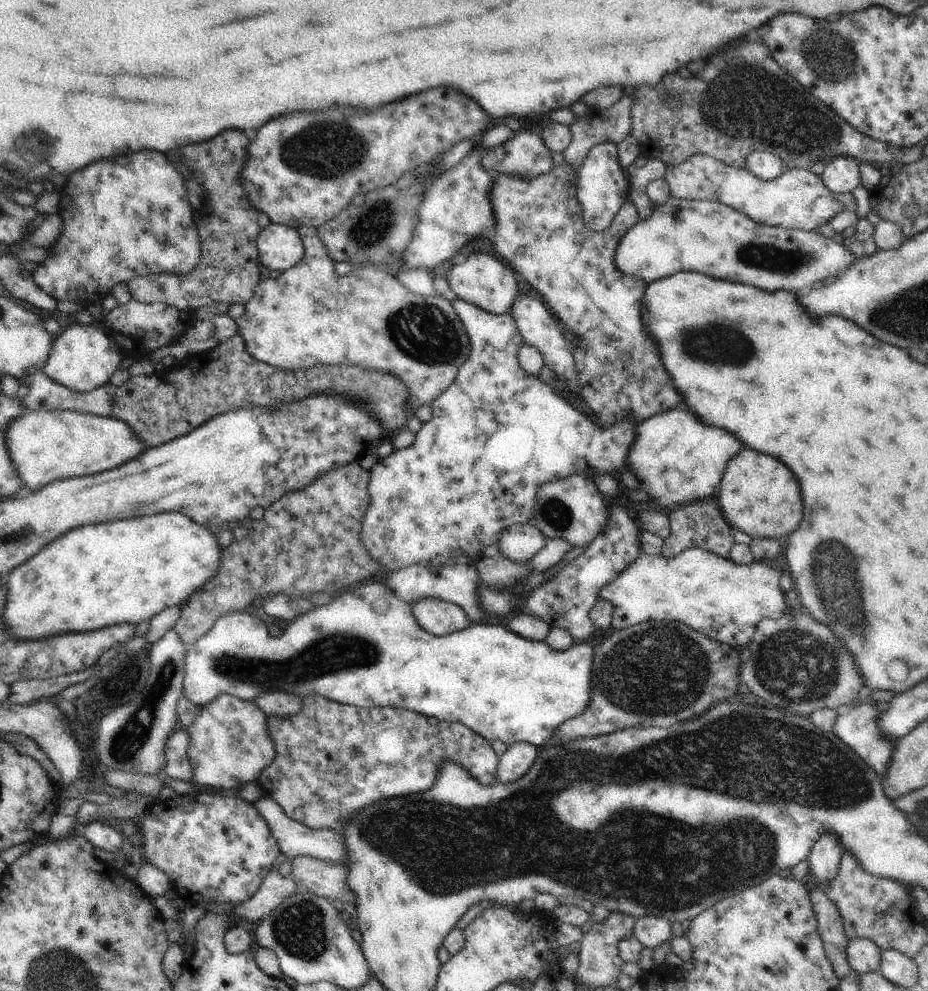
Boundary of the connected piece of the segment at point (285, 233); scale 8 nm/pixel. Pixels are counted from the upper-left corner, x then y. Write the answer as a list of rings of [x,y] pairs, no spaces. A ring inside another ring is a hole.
[[[271,223],[266,226],[258,234],[256,245],[259,262],[265,273],[285,272],[300,263],[305,254],[297,230],[284,224]]]

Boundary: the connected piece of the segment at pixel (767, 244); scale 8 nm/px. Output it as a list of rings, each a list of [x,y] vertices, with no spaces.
[[[670,196],[666,204],[655,206],[652,216],[639,220],[634,228],[630,228],[621,240],[619,250],[616,250],[616,268],[624,272],[624,276],[642,278],[646,284],[669,278],[680,272],[702,272],[706,276],[716,276],[732,282],[748,282],[762,290],[790,290],[798,294],[824,283],[828,278],[836,279],[844,268],[857,262],[856,256],[848,252],[844,244],[838,244],[835,239],[826,238],[818,232],[810,230],[784,229],[780,226],[768,226],[754,222],[746,214],[729,208],[717,201],[692,201]]]

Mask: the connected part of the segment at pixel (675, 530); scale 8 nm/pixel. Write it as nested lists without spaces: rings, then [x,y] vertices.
[[[699,501],[678,506],[668,512],[672,533],[664,539],[661,556],[676,558],[678,554],[688,550],[688,548],[703,547],[707,552],[714,552],[718,556],[729,558],[732,544],[734,544],[731,527],[726,518],[721,514],[720,508],[710,504],[710,502]]]

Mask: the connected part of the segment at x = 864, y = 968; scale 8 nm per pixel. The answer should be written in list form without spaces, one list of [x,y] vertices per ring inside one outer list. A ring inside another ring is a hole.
[[[853,939],[847,946],[847,960],[851,972],[858,975],[876,972],[880,969],[882,952],[872,940]]]

